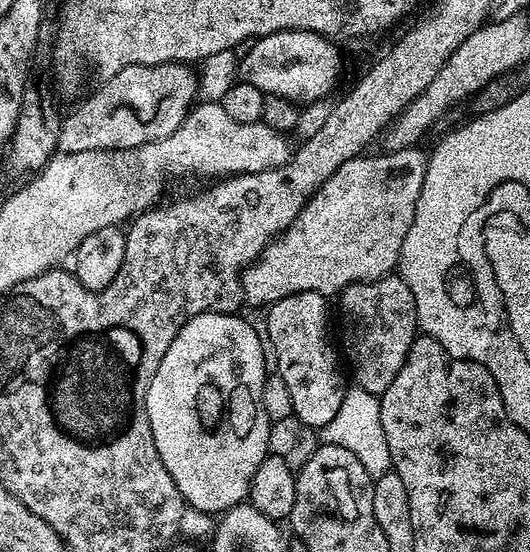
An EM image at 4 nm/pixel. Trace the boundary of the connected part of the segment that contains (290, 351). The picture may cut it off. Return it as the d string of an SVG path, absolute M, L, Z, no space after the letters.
M314 291L295 293L272 304L265 319L269 330L267 343L272 358L273 355L277 358L275 371L289 394L292 414L297 415L303 425L314 429L328 428L331 417L339 413L347 390L347 375L341 372L343 363L338 348L329 344L329 307L325 303L328 303L326 296Z

